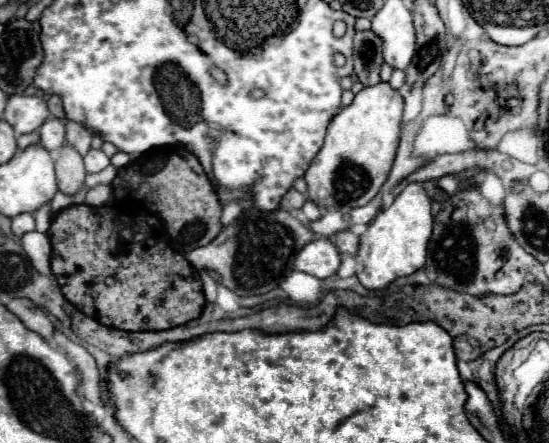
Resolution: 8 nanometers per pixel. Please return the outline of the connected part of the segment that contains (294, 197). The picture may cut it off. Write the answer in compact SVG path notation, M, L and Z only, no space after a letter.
M290 188L290 190L284 194L284 198L282 198L280 206L282 206L284 210L294 210L294 208L302 208L302 204L304 204L304 202L306 202L306 196L304 196L304 194L300 194L298 190Z

